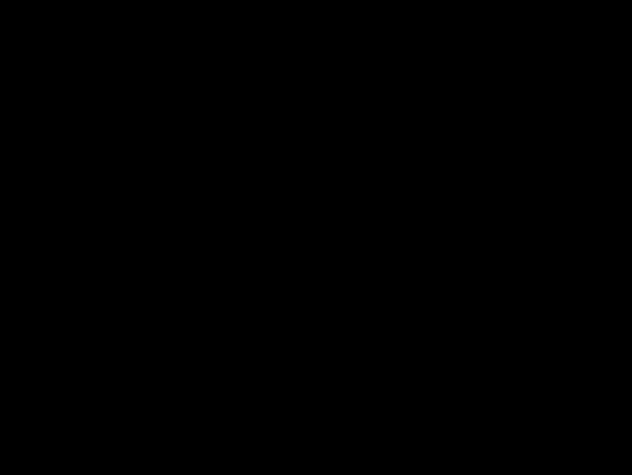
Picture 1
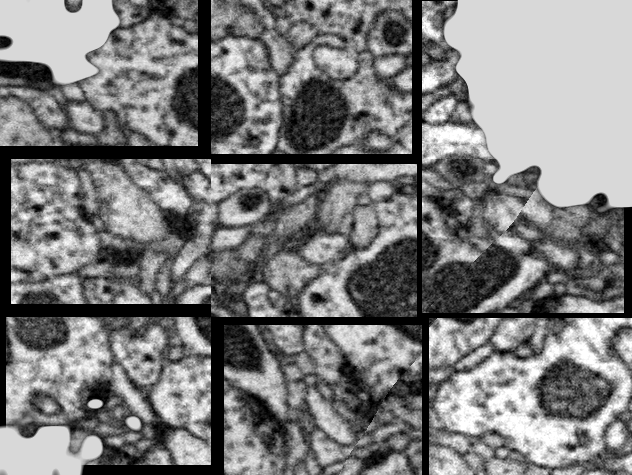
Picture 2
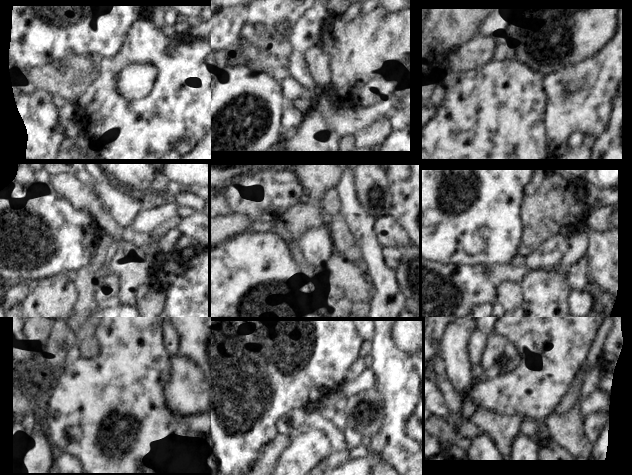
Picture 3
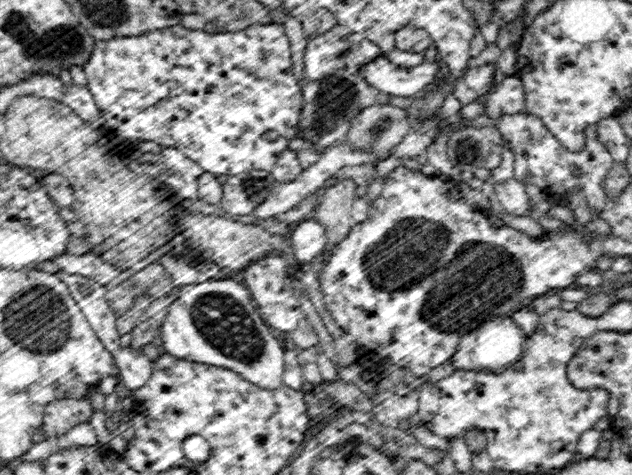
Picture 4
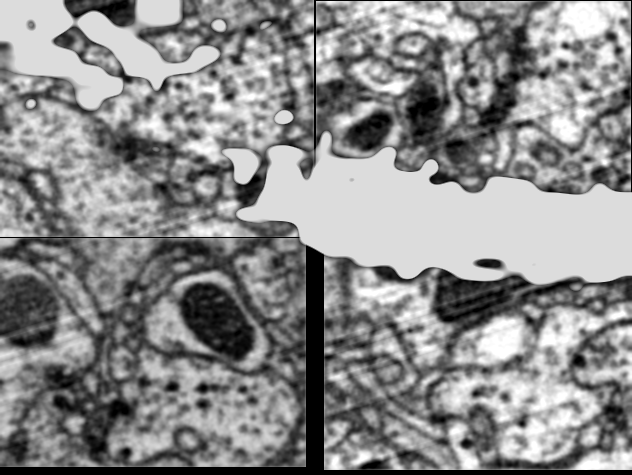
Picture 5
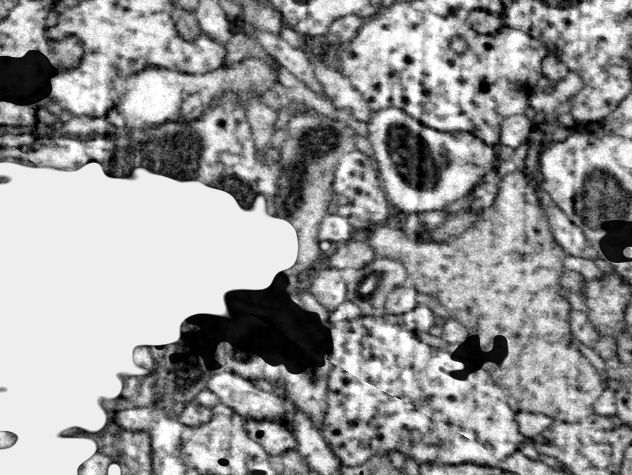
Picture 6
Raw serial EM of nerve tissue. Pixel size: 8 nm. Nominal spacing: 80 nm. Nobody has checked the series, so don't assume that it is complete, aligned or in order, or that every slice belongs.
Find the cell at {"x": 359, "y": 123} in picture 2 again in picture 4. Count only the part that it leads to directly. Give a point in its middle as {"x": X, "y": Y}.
{"x": 335, "y": 90}

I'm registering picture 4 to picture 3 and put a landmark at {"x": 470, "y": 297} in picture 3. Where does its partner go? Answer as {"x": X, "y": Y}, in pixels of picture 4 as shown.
{"x": 328, "y": 63}

